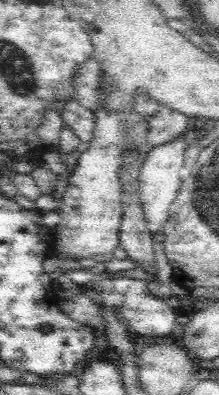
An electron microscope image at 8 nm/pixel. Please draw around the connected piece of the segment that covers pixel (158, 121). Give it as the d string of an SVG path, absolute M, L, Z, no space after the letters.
M160 105L158 113L147 121L147 146L149 149L164 145L164 143L170 143L176 137L183 135L188 130L186 127L192 125L186 119L188 119L187 115Z

